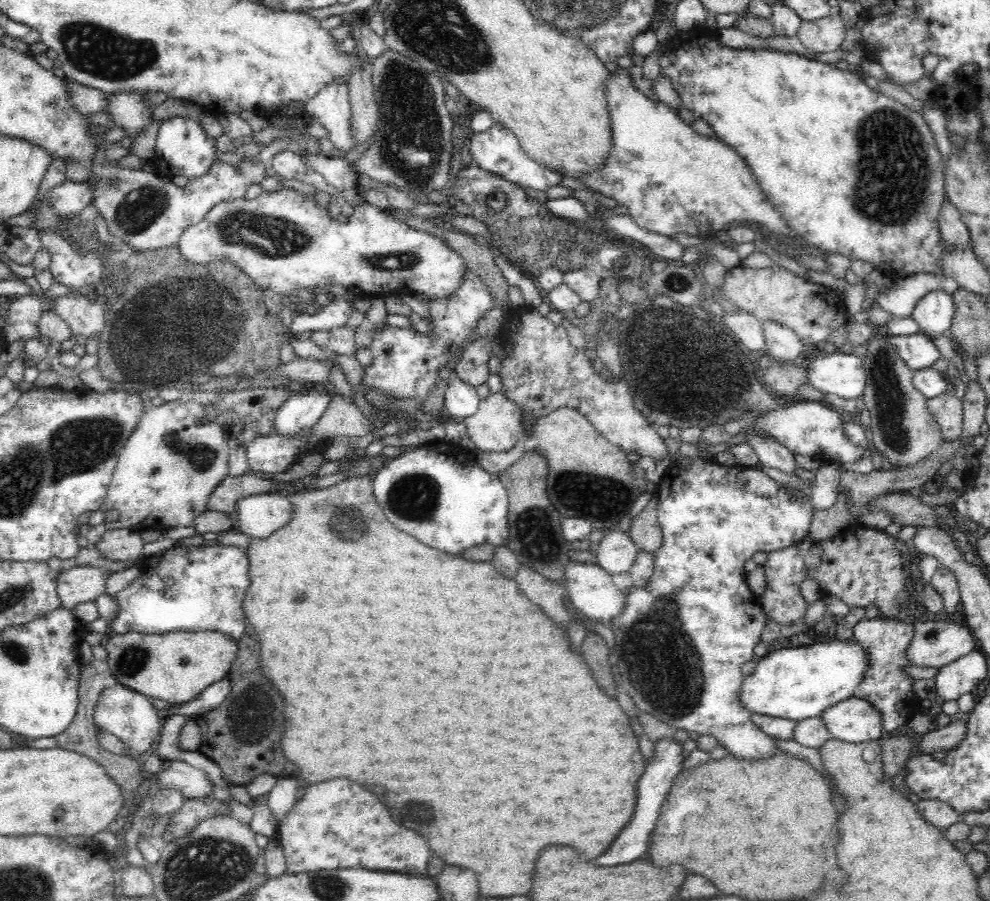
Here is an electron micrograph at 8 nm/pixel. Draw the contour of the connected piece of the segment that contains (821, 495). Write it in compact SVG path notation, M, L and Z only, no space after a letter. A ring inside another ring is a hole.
M836 461L822 462L816 471L816 480L810 488L809 499L814 511L830 511L838 498L837 489L840 485L840 472L836 470L840 463Z

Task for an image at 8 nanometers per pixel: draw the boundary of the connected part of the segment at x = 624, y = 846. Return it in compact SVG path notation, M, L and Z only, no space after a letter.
M660 740L654 743L654 758L652 762L646 766L642 778L638 780L636 786L636 808L634 808L634 816L628 822L628 826L622 828L622 832L616 836L616 840L610 844L610 848L596 860L598 866L616 866L616 864L628 864L638 860L646 848L648 848L648 840L650 840L650 832L654 828L654 822L660 814L661 804L666 798L668 789L671 787L672 781L676 775L682 772L680 763L684 757L681 751L681 743L675 740Z

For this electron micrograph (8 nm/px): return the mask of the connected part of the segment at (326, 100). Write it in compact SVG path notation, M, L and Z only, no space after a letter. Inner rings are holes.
M332 82L318 96L304 105L306 115L320 124L335 150L351 152L354 148L349 88L343 82Z

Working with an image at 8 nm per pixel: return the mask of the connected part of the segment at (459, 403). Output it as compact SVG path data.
M461 354L454 356L450 360L450 364L446 366L451 370L451 374L445 392L445 414L457 416L458 418L468 418L478 410L481 398L475 388L472 388L470 384L464 384L454 374L453 367L460 356Z

